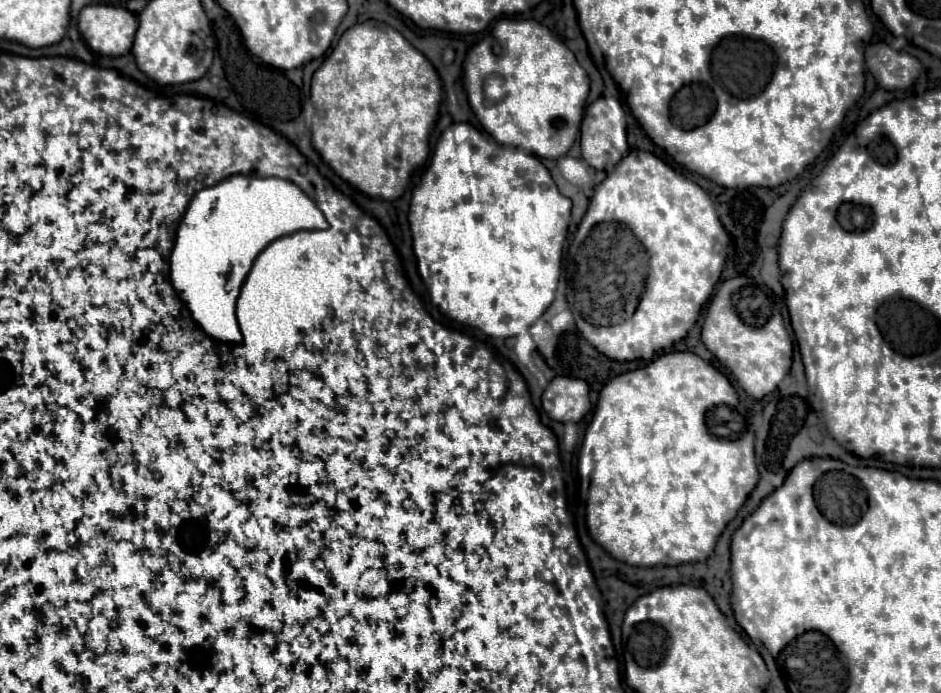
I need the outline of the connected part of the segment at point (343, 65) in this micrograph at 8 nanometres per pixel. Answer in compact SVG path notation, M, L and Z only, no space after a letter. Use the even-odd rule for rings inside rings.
M364 21L350 27L312 77L310 99L314 105L312 145L336 175L370 197L394 201L404 193L410 173L428 159L428 135L436 121L442 81L434 65L412 47L394 27L380 21Z

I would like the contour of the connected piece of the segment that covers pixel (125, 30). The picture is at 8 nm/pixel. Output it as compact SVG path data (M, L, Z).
M88 5L80 11L78 31L88 47L108 57L130 53L138 19L122 5Z

